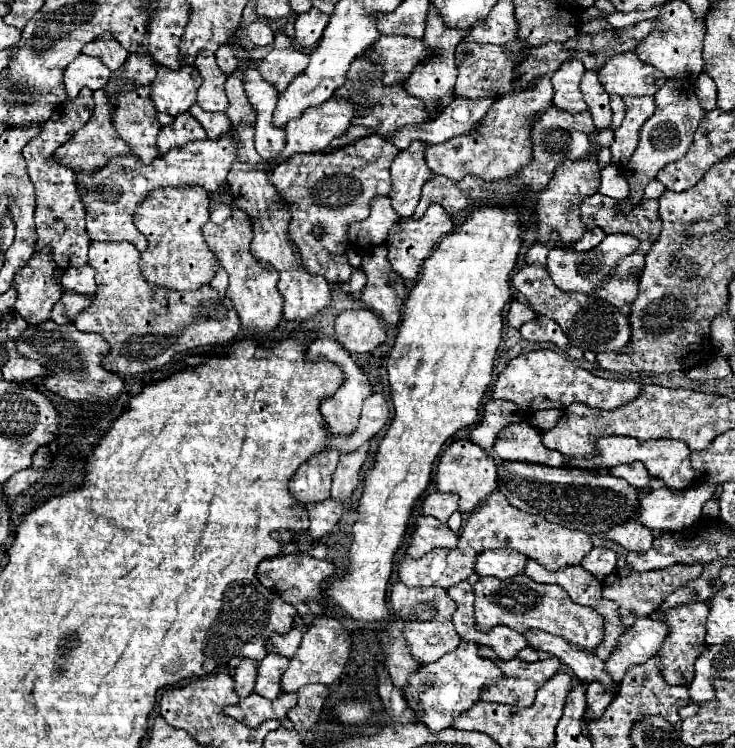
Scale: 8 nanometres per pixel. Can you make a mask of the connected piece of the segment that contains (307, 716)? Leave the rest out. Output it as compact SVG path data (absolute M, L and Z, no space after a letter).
M309 684L309 686L301 686L297 696L299 696L299 702L295 708L287 712L287 718L295 726L311 728L321 718L321 710L327 702L329 688L323 684Z

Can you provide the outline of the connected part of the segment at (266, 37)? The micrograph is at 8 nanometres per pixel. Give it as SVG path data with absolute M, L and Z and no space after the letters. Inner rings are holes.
M263 22L249 24L245 34L255 46L269 46L273 42L273 30L267 24L263 24Z

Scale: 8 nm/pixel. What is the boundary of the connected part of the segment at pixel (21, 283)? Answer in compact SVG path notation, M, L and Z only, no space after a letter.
M41 248L31 256L29 264L15 274L11 284L11 288L17 290L15 312L27 324L41 324L49 320L53 304L61 298L55 270L57 264L53 262L49 248Z

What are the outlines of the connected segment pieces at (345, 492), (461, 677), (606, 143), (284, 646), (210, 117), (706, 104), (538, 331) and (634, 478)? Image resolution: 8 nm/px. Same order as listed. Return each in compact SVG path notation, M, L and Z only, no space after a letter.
M369 444L359 446L357 450L349 452L349 454L341 454L337 470L333 474L333 488L331 488L331 498L341 500L341 502L349 502L353 490L357 488L361 476L361 468L369 456Z
M465 642L457 646L457 650L447 652L441 660L419 666L417 672L409 676L407 686L403 688L407 708L413 712L417 722L423 722L431 732L439 732L449 728L449 724L469 706L479 700L479 690L489 680L501 680L501 670L491 660L479 656L479 646L475 642Z
M611 128L595 130L595 132L591 134L591 138L593 138L593 142L597 144L597 150L601 150L601 148L609 148L611 142L613 142L613 130L611 130Z
M293 628L287 634L273 634L267 640L267 652L269 654L279 654L279 656L285 656L285 658L293 658L301 638L303 638L303 634L297 628Z
M199 104L189 108L189 112L197 122L201 122L209 140L219 140L221 136L227 136L231 132L231 120L225 112L205 112L199 108Z
M705 72L695 82L695 96L703 110L717 108L717 88L715 88L715 82Z
M537 314L533 320L523 324L519 330L521 330L523 338L529 340L529 342L553 342L561 350L565 350L569 358L575 358L575 360L583 358L583 350L571 346L567 336L559 328L559 324L555 320L551 320L551 318L547 318L547 316L543 316L543 314Z
M623 464L623 466L617 466L617 468L611 468L611 474L617 476L617 478L623 478L627 480L633 488L641 488L641 490L649 490L649 484L651 484L651 476L647 472L647 468L643 464Z

